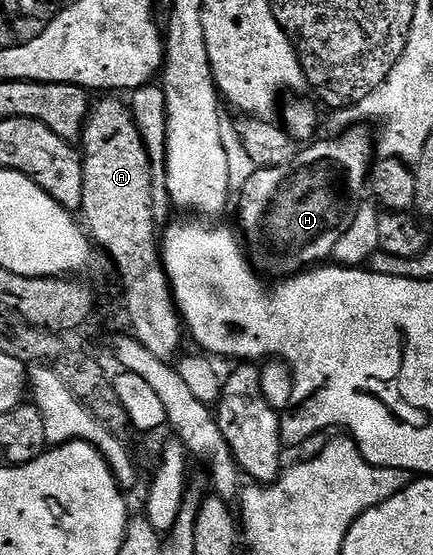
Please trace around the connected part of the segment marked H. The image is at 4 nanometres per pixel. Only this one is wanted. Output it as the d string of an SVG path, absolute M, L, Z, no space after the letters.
M348 129L333 137L333 142L313 141L287 167L251 171L240 194L238 230L253 267L261 275L273 274L273 279L283 280L333 257L335 245L351 228L370 182L374 142L366 130Z

